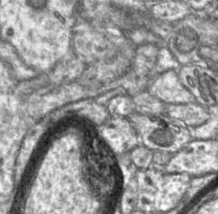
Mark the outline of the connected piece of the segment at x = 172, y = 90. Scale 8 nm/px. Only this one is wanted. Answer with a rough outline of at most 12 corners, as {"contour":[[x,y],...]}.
{"contour":[[176,70],[154,78],[147,91],[164,104],[195,103]]}

